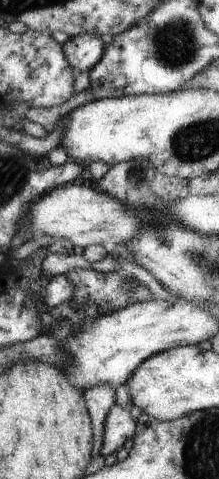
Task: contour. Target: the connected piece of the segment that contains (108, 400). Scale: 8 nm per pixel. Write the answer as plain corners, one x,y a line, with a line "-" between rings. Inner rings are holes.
97,384
83,391
84,400
91,418
93,432
92,457
100,455
102,448
105,418
115,403
115,388
107,384

